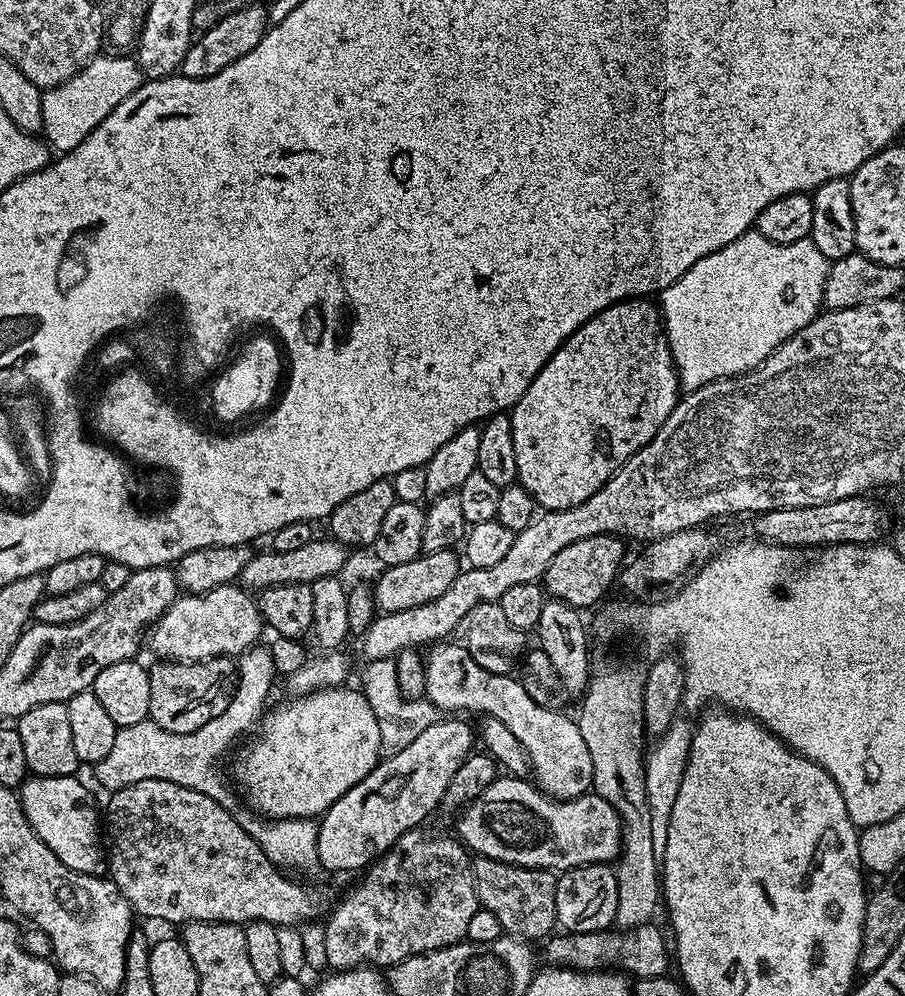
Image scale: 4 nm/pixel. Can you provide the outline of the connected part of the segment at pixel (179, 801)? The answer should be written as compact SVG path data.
M150 778L142 782L134 782L127 784L124 788L118 789L107 797L108 800L108 824L112 827L112 833L109 834L108 840L112 843L112 853L107 853L106 868L110 871L110 879L118 886L118 890L126 898L126 902L132 907L133 913L137 917L145 916L148 920L165 920L168 924L177 924L183 926L192 923L193 920L217 920L223 924L237 923L240 916L240 876L260 876L252 884L252 913L251 915L257 920L265 920L271 924L279 926L281 929L288 928L291 924L307 925L309 922L317 919L316 915L320 912L324 900L312 888L307 888L304 884L295 884L292 880L287 880L285 873L278 870L277 865L273 864L270 858L266 858L266 854L262 850L262 846L258 846L258 842L254 842L254 838L248 833L239 819L229 809L223 808L222 805L214 798L210 798L206 794L202 794L193 788L186 786L178 786L174 782L166 782L158 778Z

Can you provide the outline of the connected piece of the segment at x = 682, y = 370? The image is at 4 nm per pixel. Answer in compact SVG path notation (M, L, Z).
M755 230L694 262L682 278L666 286L658 296L658 307L664 317L664 333L672 361L676 363L681 389L685 393L693 392L715 380L741 376L759 368L778 345L798 334L798 330L820 315L829 263L810 238L779 244L770 242L770 238Z

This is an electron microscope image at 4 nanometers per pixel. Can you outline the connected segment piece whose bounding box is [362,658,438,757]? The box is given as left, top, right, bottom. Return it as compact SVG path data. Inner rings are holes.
M395 659L370 660L363 666L365 668L362 691L370 702L370 710L374 710L374 718L378 718L380 754L381 757L393 756L398 754L398 750L406 750L406 746L410 746L410 742L414 742L414 738L418 738L422 730L436 724L438 709L426 698L404 700L403 694L400 693L401 681L396 675Z

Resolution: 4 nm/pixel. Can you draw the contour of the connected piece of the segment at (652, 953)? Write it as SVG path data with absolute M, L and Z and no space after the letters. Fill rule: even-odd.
M656 922L637 924L635 928L623 930L556 935L549 935L542 944L543 963L553 968L575 968L578 972L619 970L636 980L658 978L669 971L668 964L670 968L670 944L666 936L664 941Z

